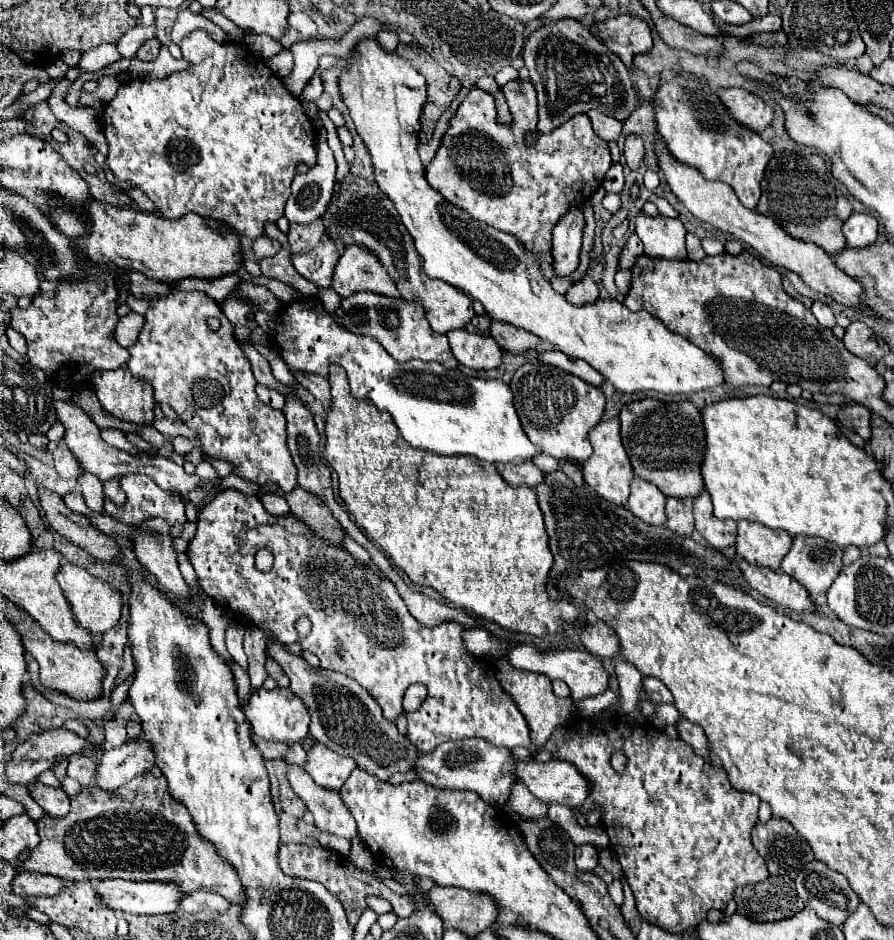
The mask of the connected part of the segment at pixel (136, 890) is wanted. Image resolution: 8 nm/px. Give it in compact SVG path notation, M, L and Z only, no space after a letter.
M124 879L100 881L96 897L102 905L134 913L134 915L162 915L176 911L182 891L172 883L138 883Z

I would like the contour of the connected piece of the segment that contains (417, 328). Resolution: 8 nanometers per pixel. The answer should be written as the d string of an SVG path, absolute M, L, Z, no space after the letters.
M360 291L342 299L340 309L342 309L342 323L348 331L356 335L374 337L398 363L420 359L420 361L438 361L448 369L458 367L458 361L450 351L446 335L434 333L430 329L430 323L426 321L420 303L412 303L412 301L408 303L404 299L392 299L370 291Z

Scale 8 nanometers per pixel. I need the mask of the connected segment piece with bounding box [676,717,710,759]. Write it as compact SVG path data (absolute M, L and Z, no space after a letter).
M680 717L680 721L678 721L676 727L678 727L678 731L682 733L682 739L684 739L690 747L694 747L694 751L698 751L698 755L710 759L708 739L706 739L706 735L704 735L704 731L702 731L700 725L696 725L696 723L692 723L692 721Z

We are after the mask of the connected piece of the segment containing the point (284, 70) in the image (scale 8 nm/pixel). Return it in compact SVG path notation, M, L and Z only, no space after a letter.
M282 51L280 55L269 59L267 65L276 77L284 79L292 73L292 53L290 51Z

